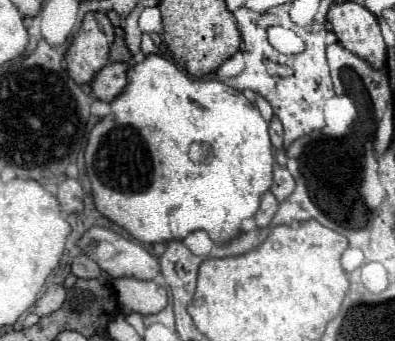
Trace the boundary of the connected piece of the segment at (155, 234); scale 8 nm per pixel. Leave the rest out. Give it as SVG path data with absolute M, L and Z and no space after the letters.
M151 54L143 62L133 64L129 68L129 86L111 102L111 112L89 134L87 150L85 150L85 168L87 168L89 180L91 180L91 186L93 186L95 206L111 222L123 226L133 238L137 238L139 242L145 242L145 244L183 240L187 234L191 234L195 230L205 230L215 244L227 244L235 236L241 234L241 222L255 216L255 212L259 210L259 204L261 204L261 196L273 184L273 146L271 146L267 128L269 128L269 124L263 120L257 106L253 102L249 102L239 90L235 90L219 80L193 80L172 61Z

